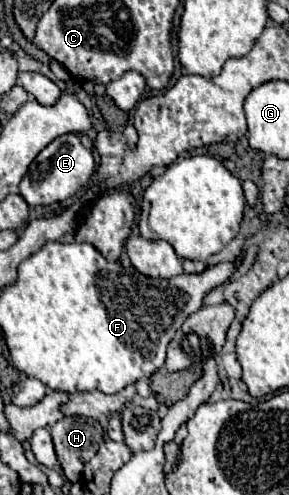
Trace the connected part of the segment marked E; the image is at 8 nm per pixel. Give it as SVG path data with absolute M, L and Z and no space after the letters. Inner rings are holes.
M63 134L55 138L49 146L45 146L39 156L31 162L29 172L19 184L21 196L29 206L49 206L49 204L61 204L69 198L73 198L77 192L85 190L89 186L89 180L95 172L95 162L91 150L87 150L77 134Z

